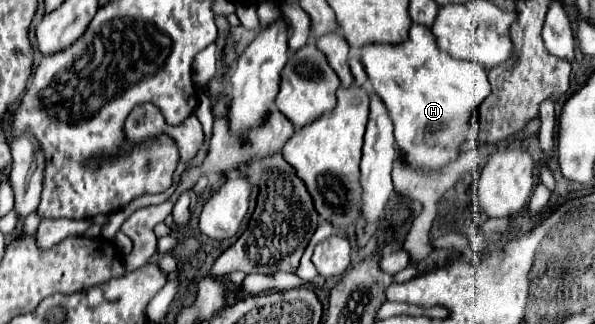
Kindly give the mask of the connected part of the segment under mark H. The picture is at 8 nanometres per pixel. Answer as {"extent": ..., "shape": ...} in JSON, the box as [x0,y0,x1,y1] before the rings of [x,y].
{"extent":[361,23,491,171],"shape":[[[415,23],[409,29],[409,39],[399,45],[367,43],[361,47],[361,63],[367,71],[373,93],[387,107],[387,113],[395,125],[395,145],[405,155],[405,159],[431,171],[455,161],[459,157],[459,145],[471,131],[477,131],[473,125],[477,119],[477,107],[491,93],[487,71],[475,63],[469,63],[467,59],[455,59],[449,53],[439,51],[431,29]]]}

